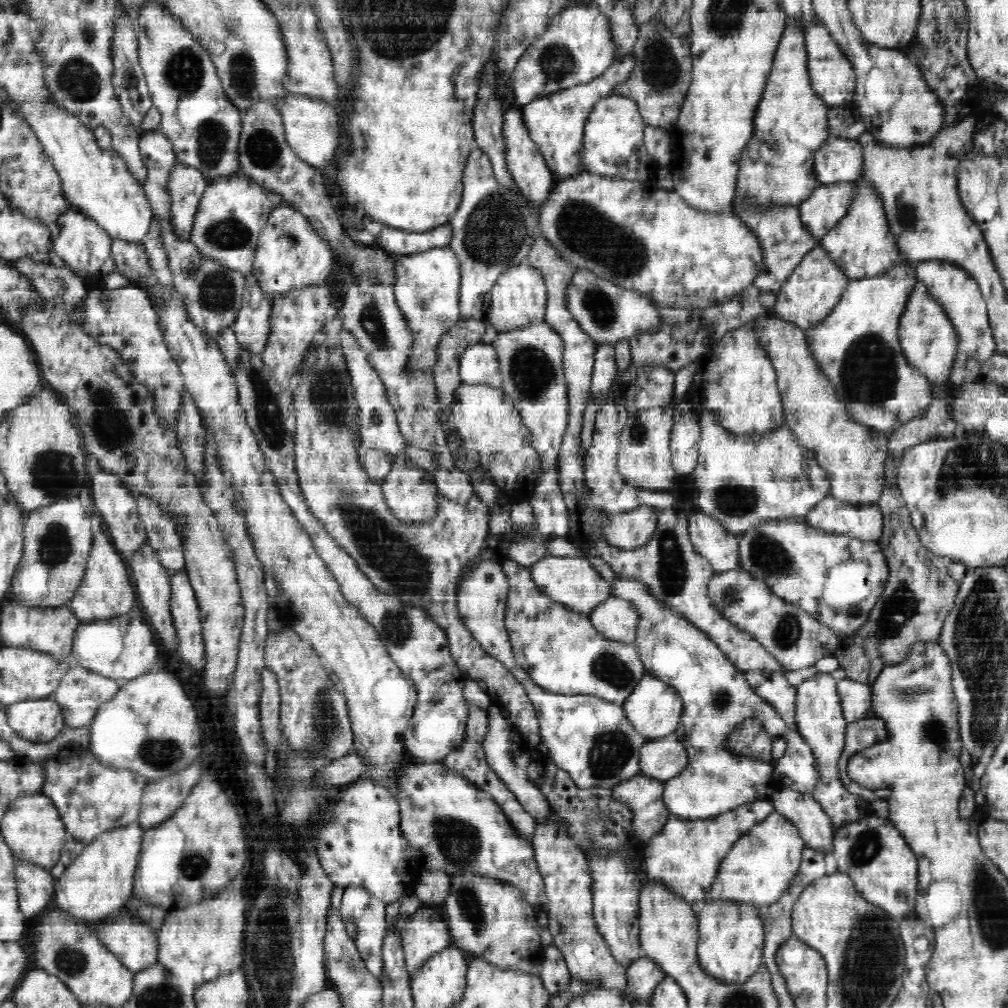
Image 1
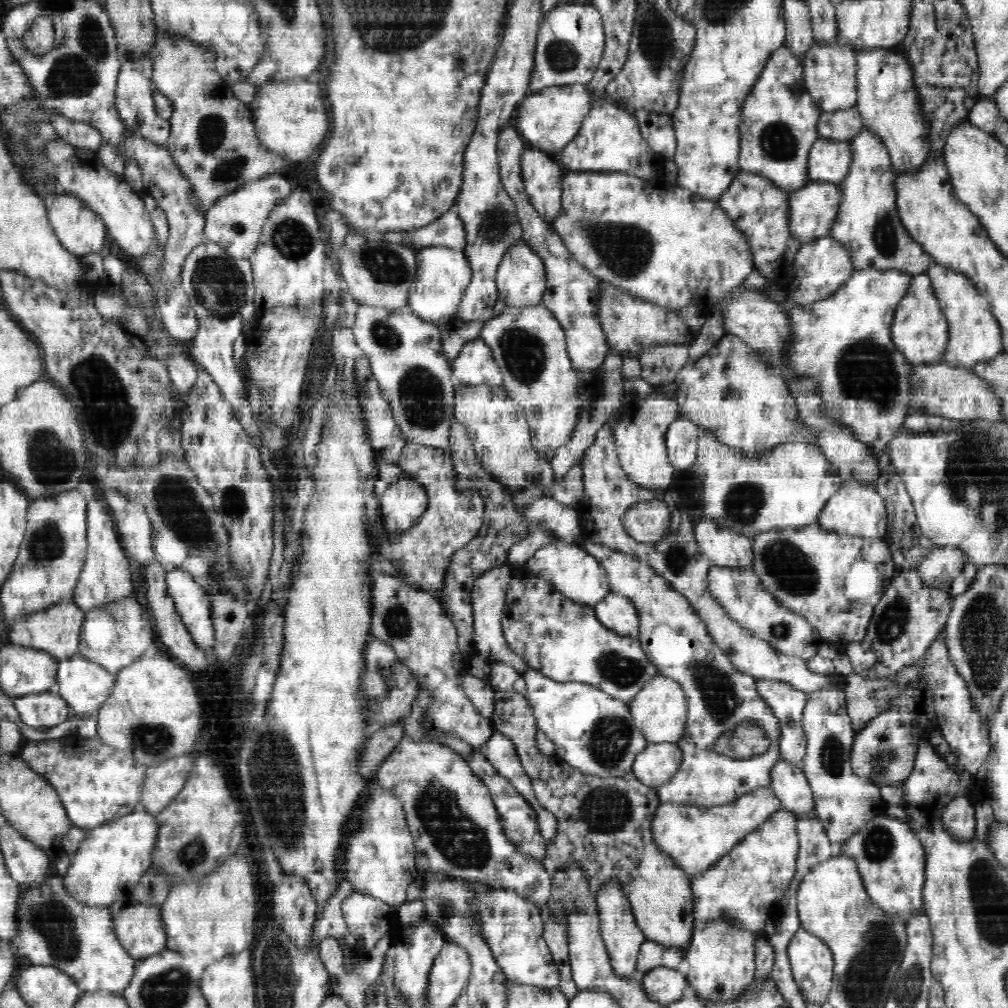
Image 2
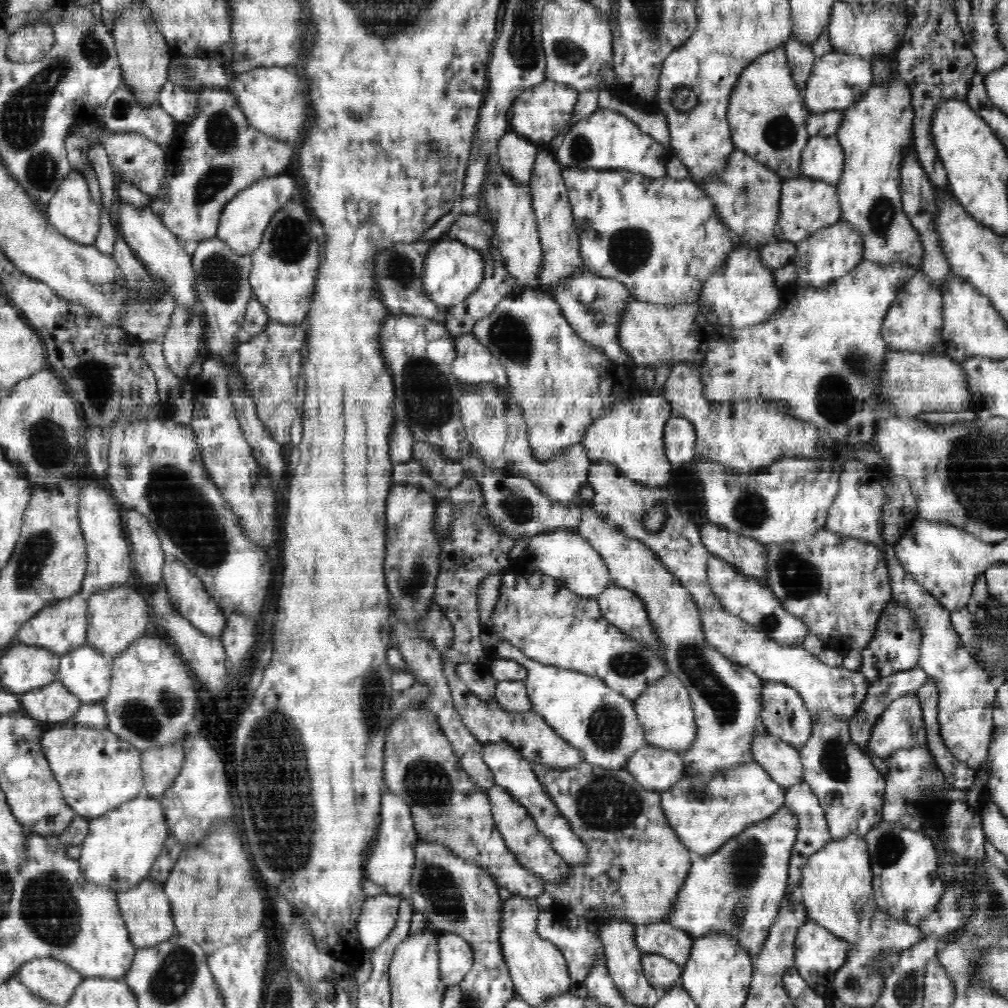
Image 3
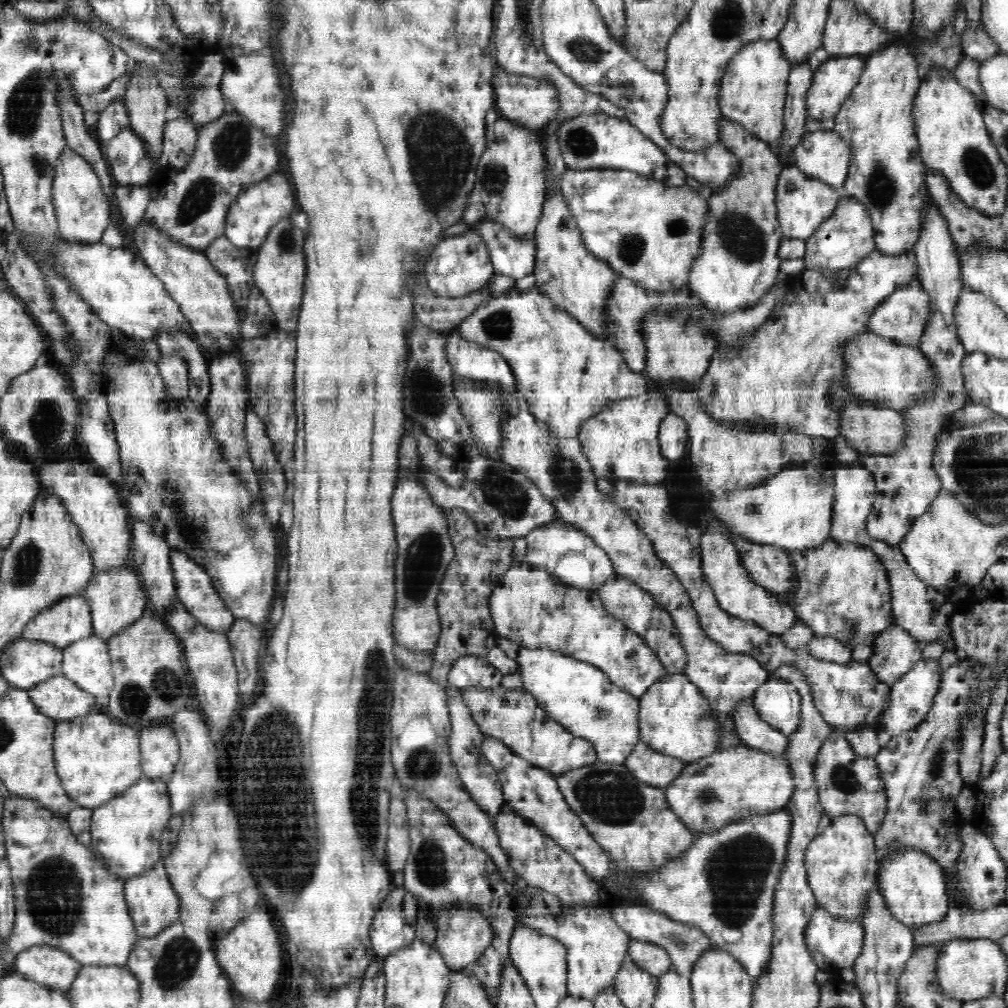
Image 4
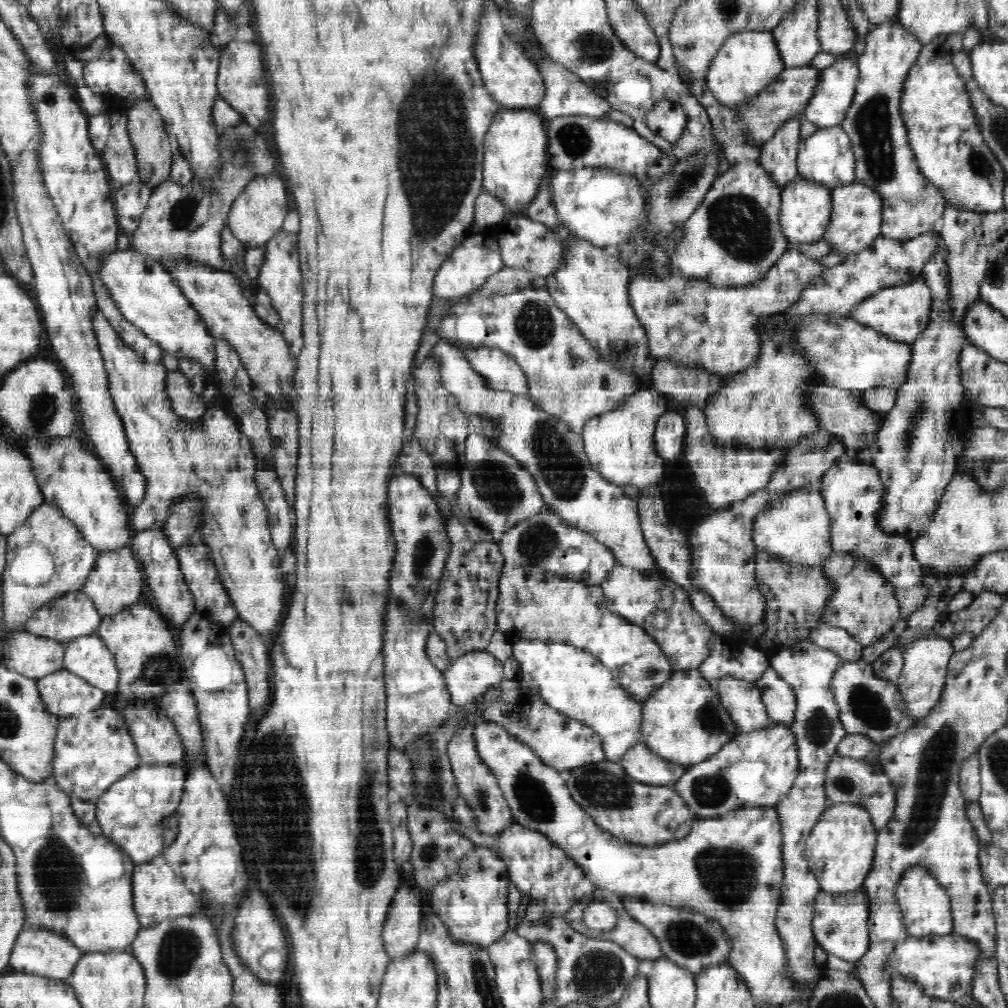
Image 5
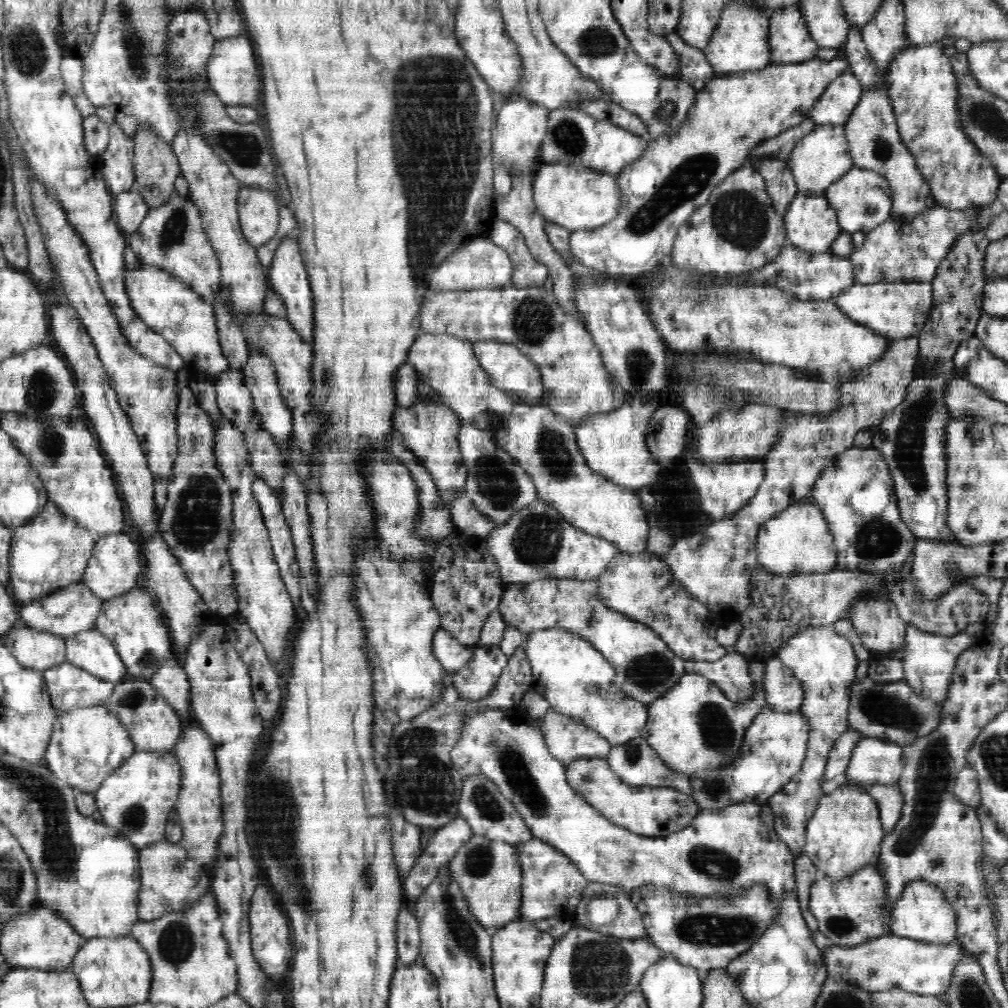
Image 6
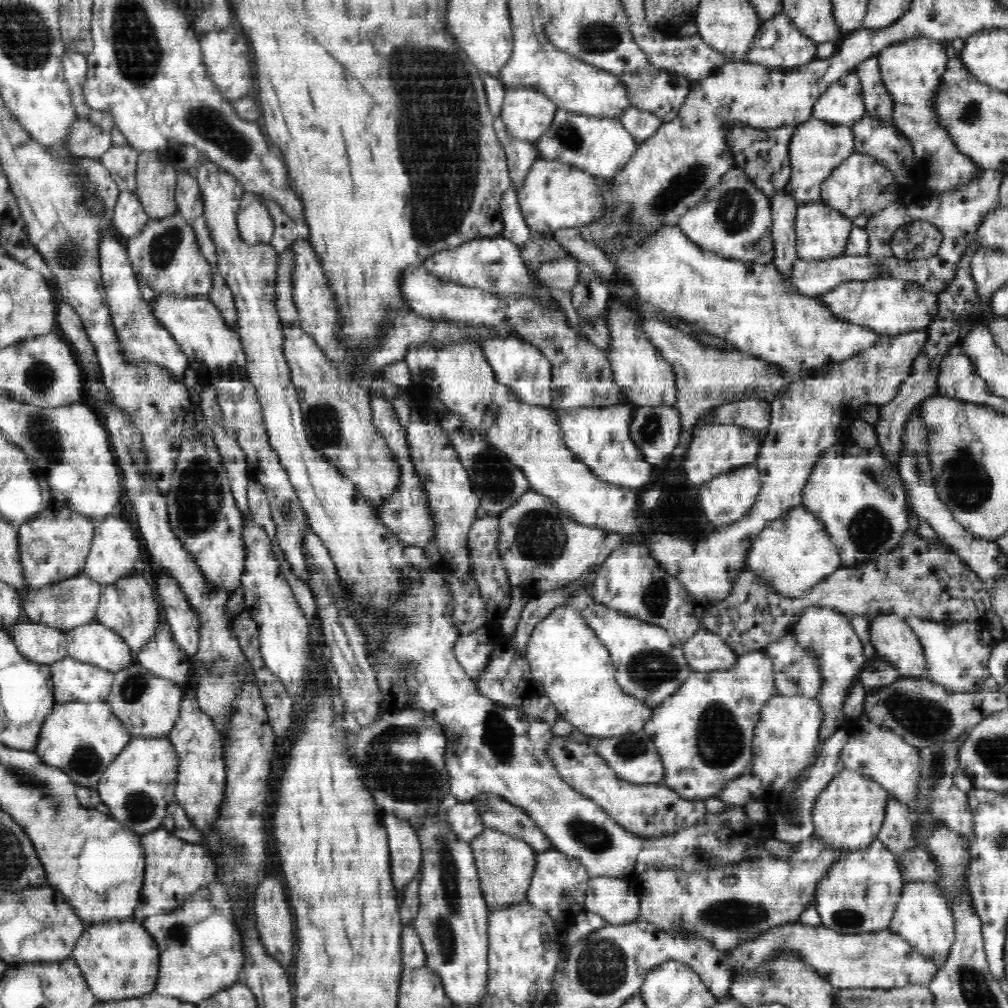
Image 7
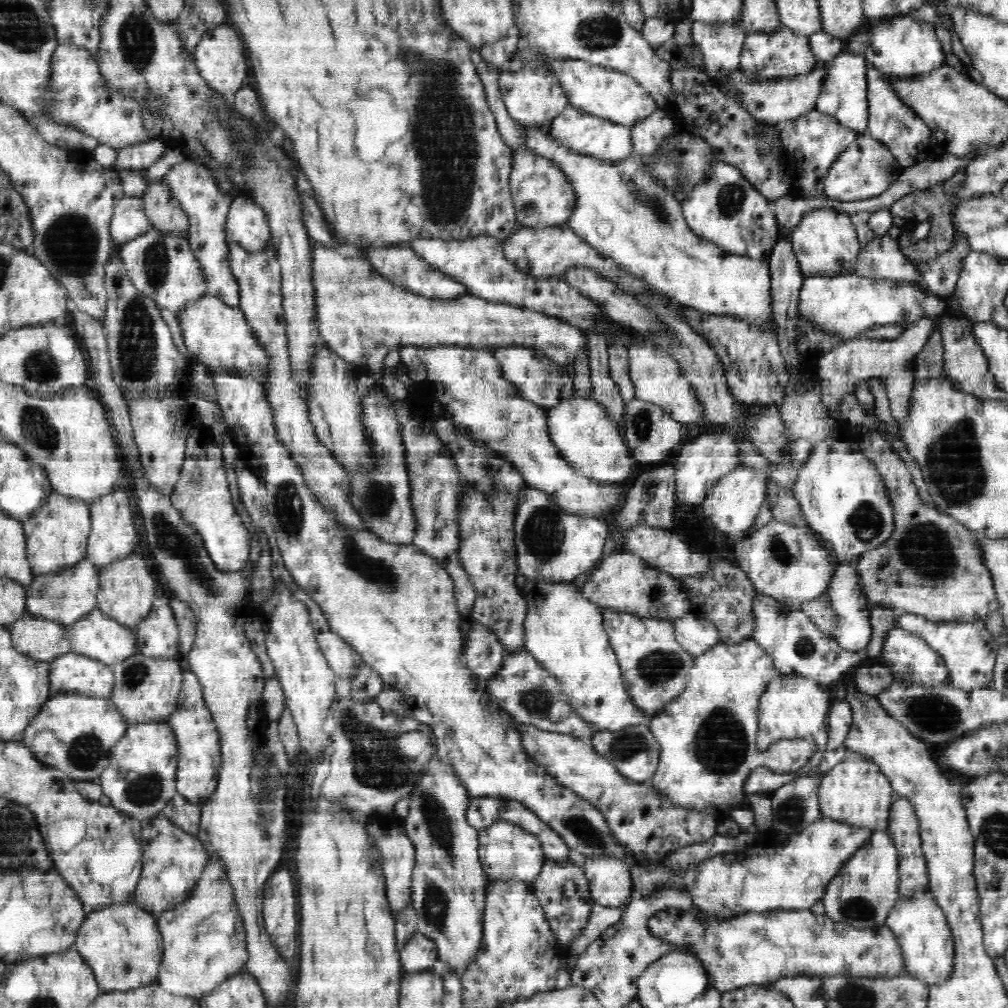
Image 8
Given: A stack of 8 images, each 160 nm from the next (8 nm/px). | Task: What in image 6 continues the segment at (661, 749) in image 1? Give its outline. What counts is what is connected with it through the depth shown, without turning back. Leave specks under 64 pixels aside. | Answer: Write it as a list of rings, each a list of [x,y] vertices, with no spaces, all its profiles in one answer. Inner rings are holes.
[[[632,738],[620,746],[611,747],[606,758],[620,780],[632,786],[674,788],[692,796],[688,776],[673,772],[642,738]]]

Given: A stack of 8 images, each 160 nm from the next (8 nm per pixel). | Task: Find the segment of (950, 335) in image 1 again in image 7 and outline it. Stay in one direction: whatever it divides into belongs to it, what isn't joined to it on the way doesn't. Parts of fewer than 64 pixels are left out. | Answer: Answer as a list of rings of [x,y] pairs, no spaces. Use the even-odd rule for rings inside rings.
[[[878,277],[842,282],[824,294],[814,296],[838,321],[868,327],[881,335],[897,335],[920,330],[935,321],[939,298],[922,285],[900,278]]]

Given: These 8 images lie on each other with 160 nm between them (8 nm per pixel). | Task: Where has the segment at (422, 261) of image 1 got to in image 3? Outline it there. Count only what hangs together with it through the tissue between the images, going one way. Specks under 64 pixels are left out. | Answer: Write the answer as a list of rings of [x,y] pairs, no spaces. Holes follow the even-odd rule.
[[[456,239],[437,240],[425,256],[422,284],[426,296],[438,307],[450,309],[466,300],[479,288],[485,273],[484,258],[480,251]]]

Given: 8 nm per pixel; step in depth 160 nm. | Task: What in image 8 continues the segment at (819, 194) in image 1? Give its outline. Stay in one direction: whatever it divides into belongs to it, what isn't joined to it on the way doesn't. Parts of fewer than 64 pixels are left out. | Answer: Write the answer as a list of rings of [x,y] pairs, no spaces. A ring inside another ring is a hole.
[[[834,209],[806,212],[800,224],[794,228],[791,238],[797,264],[805,276],[852,274],[852,271],[848,270],[855,266],[856,260],[863,250],[863,244],[860,244],[851,216]]]

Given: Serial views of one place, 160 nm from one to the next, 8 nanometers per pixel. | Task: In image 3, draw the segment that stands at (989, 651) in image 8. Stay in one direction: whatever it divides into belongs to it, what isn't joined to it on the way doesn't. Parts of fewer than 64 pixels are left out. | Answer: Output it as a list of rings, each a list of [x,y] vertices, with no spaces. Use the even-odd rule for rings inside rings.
[[[911,693],[909,696],[898,698],[892,702],[878,718],[874,730],[872,730],[871,740],[868,742],[868,746],[864,747],[867,757],[884,760],[900,747],[924,742],[927,731],[923,716],[917,693]]]

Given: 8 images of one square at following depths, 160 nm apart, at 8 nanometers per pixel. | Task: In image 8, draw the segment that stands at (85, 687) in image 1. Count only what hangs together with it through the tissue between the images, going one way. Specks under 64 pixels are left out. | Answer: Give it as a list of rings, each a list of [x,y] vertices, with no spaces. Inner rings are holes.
[[[97,608],[77,619],[76,622],[68,626],[68,629],[72,653],[87,655],[89,658],[98,659],[110,666],[123,662],[138,652],[136,630],[118,622]]]

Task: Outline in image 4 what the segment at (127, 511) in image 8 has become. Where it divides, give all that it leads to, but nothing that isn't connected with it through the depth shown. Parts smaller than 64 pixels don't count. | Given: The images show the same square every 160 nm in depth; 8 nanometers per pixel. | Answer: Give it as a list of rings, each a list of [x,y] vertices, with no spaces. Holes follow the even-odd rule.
[[[114,566],[94,572],[82,595],[91,606],[93,634],[106,641],[140,618],[148,599],[137,572],[126,566]]]

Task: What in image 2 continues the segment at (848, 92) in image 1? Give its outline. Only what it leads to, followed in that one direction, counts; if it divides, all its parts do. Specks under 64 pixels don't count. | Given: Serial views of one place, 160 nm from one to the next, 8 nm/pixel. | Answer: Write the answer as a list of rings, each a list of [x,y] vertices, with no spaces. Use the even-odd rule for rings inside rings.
[[[814,43],[803,58],[805,88],[817,108],[832,112],[857,106],[858,79],[856,78],[855,51],[839,44],[823,45]]]

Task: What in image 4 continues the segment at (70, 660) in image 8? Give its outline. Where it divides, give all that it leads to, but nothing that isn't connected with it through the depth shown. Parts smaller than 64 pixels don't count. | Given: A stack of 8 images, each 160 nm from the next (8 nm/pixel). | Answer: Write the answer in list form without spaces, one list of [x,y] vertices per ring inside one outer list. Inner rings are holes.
[[[62,675],[54,676],[31,690],[31,701],[40,713],[64,721],[96,711],[96,696],[78,687],[72,680]]]

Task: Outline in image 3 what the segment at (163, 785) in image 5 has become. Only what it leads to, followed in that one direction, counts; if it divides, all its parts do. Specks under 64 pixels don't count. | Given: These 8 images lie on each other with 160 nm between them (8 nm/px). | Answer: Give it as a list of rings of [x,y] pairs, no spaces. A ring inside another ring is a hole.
[[[142,793],[90,820],[88,834],[81,842],[80,872],[91,882],[108,886],[116,893],[124,892],[147,878],[168,836],[161,800]]]

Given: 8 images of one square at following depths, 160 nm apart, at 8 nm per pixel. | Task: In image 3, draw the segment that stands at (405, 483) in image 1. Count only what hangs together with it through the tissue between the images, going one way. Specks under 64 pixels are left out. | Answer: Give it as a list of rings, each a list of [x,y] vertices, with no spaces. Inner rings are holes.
[[[393,484],[387,496],[387,554],[385,560],[385,576],[389,590],[393,627],[391,632],[392,646],[403,655],[409,670],[415,674],[415,683],[429,684],[432,711],[439,718],[440,728],[451,742],[454,754],[460,766],[472,784],[482,793],[490,793],[495,788],[495,778],[486,766],[480,742],[472,732],[468,731],[462,716],[452,702],[451,686],[444,677],[442,656],[434,649],[431,642],[422,640],[415,634],[417,620],[427,612],[435,593],[435,582],[439,576],[442,562],[442,546],[436,531],[436,499],[432,493],[423,491],[412,485]]]

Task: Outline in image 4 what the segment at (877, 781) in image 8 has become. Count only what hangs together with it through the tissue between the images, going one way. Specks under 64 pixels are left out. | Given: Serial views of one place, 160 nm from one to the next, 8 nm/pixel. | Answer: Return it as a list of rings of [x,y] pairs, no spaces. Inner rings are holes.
[[[854,814],[832,818],[823,832],[809,842],[805,854],[807,879],[817,906],[836,917],[846,917],[846,920],[852,921],[864,916],[865,898],[875,885],[880,870],[874,834],[863,821]]]

